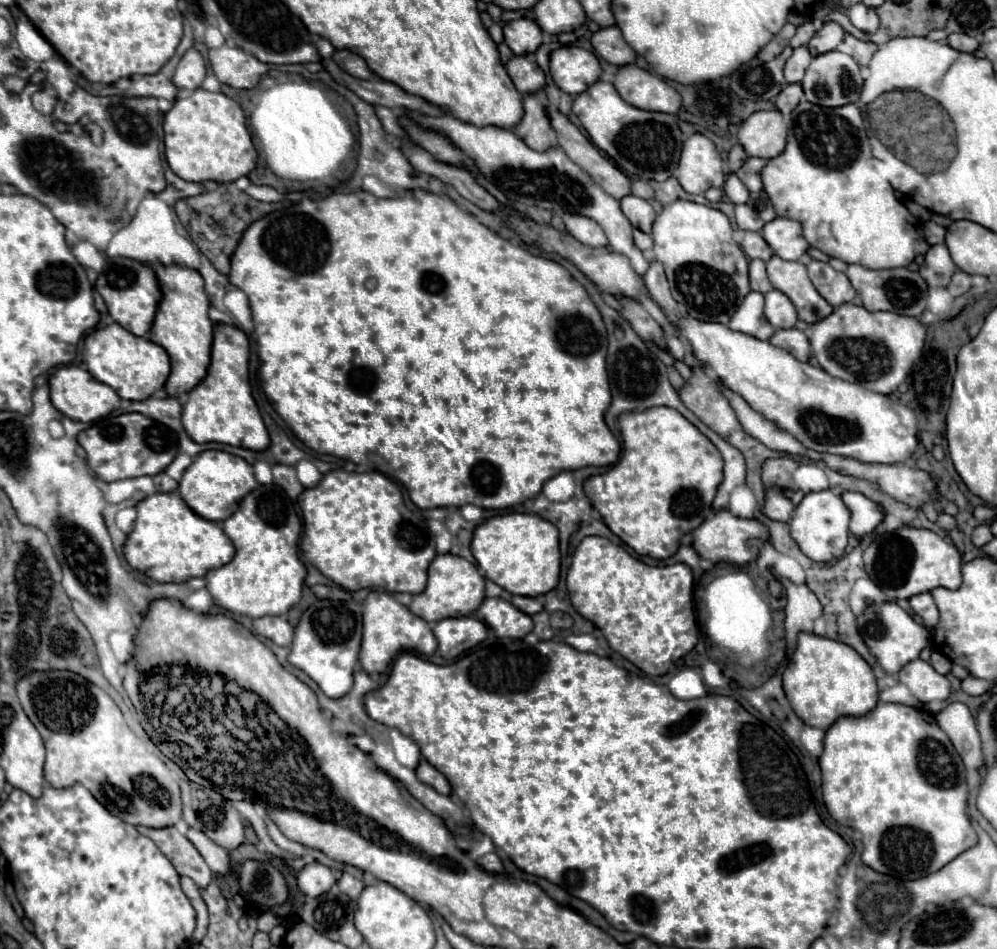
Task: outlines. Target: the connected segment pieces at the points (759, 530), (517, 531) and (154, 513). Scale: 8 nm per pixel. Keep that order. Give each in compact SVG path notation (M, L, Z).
M726 509L714 513L712 519L704 519L702 525L696 527L690 535L692 535L692 547L702 559L708 559L712 563L728 561L728 563L736 563L736 565L744 565L744 563L754 561L758 557L758 547L764 541L768 541L768 529L760 521L738 519Z
M508 513L490 517L474 529L470 549L478 561L478 567L484 571L486 579L494 581L496 585L510 593L538 597L558 585L560 577L558 529L540 515Z
M176 491L154 493L138 501L136 513L134 529L124 543L124 557L132 569L158 583L182 583L190 577L204 577L206 571L222 567L234 557L234 545L222 527L190 511Z

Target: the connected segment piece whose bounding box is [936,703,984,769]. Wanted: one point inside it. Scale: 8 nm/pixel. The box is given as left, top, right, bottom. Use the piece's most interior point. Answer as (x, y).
(956, 719)

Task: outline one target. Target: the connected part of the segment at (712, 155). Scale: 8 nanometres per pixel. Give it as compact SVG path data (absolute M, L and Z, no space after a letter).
M694 133L684 141L678 161L678 181L688 193L704 193L710 187L722 187L722 157L714 143L702 133Z

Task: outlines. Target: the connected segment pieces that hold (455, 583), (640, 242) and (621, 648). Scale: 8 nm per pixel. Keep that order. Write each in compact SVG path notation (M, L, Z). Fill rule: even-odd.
M452 553L436 555L428 567L428 585L422 593L412 597L410 611L414 611L414 615L426 619L428 623L436 623L446 617L466 617L474 613L484 601L484 587L484 577L470 561Z
M634 229L634 243L642 251L650 251L652 249L652 237L646 235L646 233L642 233L640 229Z
M584 537L580 541L580 545L576 547L574 555L572 555L572 565L570 565L570 571L566 575L566 587L568 587L568 595L570 595L570 601L574 605L574 609L588 621L592 621L602 633L604 637L608 639L608 645L620 653L622 657L626 657L630 663L634 663L638 669L642 669L644 673L648 675L664 675L670 667L670 663L678 661L680 657L684 657L688 651L694 649L696 641L698 641L698 627L696 627L696 617L694 617L694 603L692 603L692 571L688 565L684 563L674 563L674 565L662 565L662 567L654 567L654 565L646 565L638 559L634 559L626 549L622 549L620 545L612 543L610 539L604 539L604 537Z

